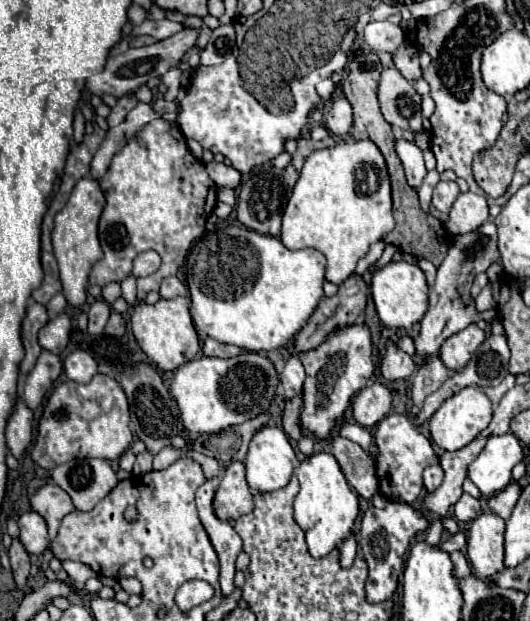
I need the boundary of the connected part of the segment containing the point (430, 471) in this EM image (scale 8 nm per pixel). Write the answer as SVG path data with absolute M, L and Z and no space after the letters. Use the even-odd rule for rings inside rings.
M432 465L424 469L424 487L428 493L434 493L442 485L442 475L444 471L440 465Z

